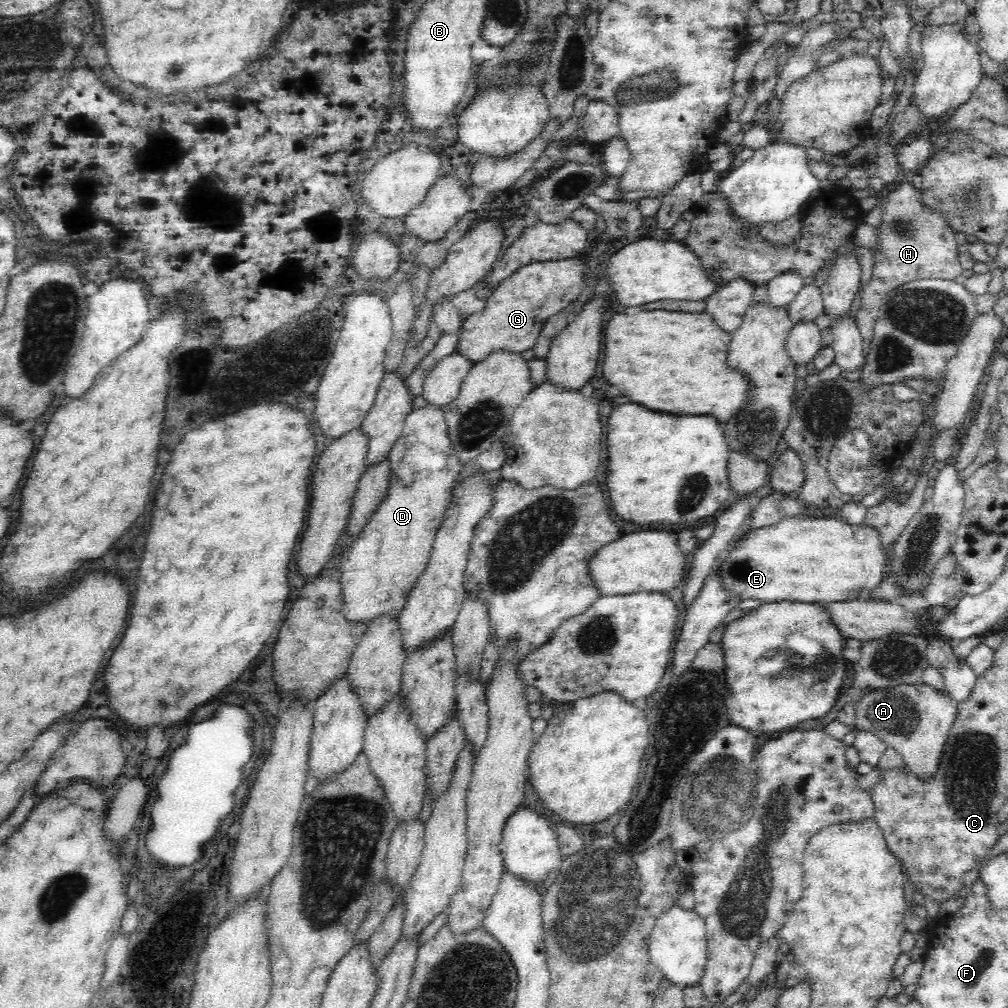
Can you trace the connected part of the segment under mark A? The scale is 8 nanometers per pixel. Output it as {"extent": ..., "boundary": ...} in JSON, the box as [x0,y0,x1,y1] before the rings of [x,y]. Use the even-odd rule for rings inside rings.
{"extent":[855,682,957,782],"boundary":[[[923,682],[878,688],[860,698],[856,710],[855,728],[868,730],[878,739],[898,751],[906,768],[920,782],[930,782],[938,772],[940,758],[956,718],[957,703],[946,693]]]}

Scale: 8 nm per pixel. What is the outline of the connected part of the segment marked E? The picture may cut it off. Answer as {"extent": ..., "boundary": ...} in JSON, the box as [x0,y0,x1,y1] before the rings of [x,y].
{"extent":[715,515,888,604],"boundary":[[[817,515],[817,517],[810,518],[809,516],[796,516],[796,518],[786,518],[772,524],[772,526],[764,526],[756,529],[749,529],[748,531],[741,533],[736,536],[734,540],[729,542],[727,550],[724,554],[720,555],[715,562],[717,569],[717,578],[719,579],[720,587],[722,591],[726,591],[730,595],[730,599],[736,599],[738,601],[742,600],[758,600],[763,603],[778,603],[778,602],[800,602],[807,604],[817,604],[818,602],[844,602],[853,601],[858,598],[858,594],[862,594],[864,590],[872,590],[872,588],[878,588],[880,586],[881,580],[885,578],[884,569],[887,565],[888,553],[881,549],[878,535],[874,529],[860,524],[853,526],[848,524],[841,517],[823,517],[822,515]]]}

